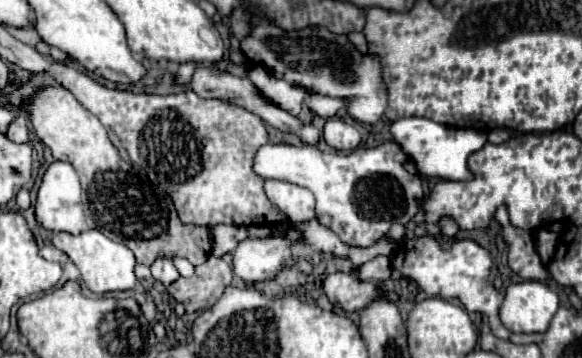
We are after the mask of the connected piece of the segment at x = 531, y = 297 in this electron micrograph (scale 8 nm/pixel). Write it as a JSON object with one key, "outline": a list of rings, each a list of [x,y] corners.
{"outline":[[[524,281],[506,289],[500,319],[514,333],[544,333],[558,307],[556,291],[540,281]]]}

